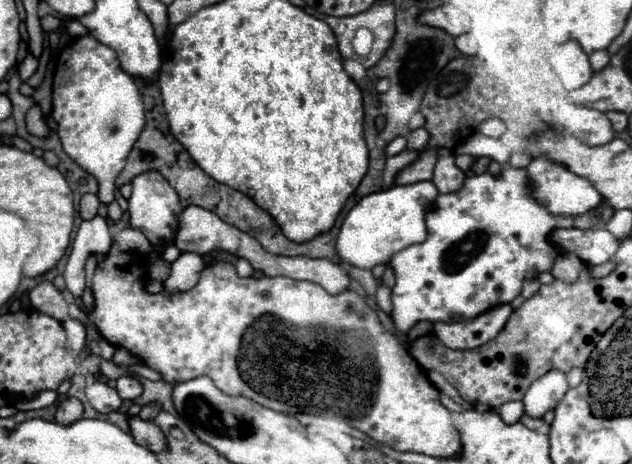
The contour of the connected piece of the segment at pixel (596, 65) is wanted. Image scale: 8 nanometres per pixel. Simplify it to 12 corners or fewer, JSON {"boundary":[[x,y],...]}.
{"boundary":[[606,50],[590,54],[590,66],[600,72],[610,62]]}

